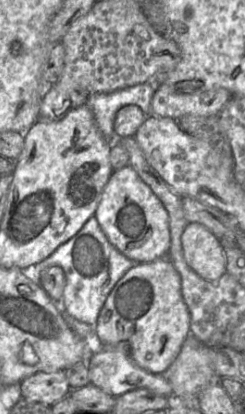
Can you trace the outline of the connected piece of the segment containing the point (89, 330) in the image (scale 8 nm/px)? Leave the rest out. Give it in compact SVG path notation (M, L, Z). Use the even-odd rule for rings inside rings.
M93 215L68 241L61 244L43 261L21 270L34 283L40 283L41 272L51 266L59 266L65 274L65 287L60 306L68 326L81 338L95 344L93 326L113 287L136 263L122 254L108 240Z

